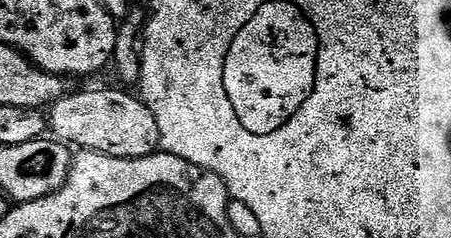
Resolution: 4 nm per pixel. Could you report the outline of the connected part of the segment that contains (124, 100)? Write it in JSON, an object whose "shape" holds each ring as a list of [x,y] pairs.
{"shape":[[[83,88],[80,92],[68,91],[60,96],[49,108],[50,135],[72,149],[100,152],[122,160],[150,156],[159,143],[153,114],[134,91],[119,88]]]}

